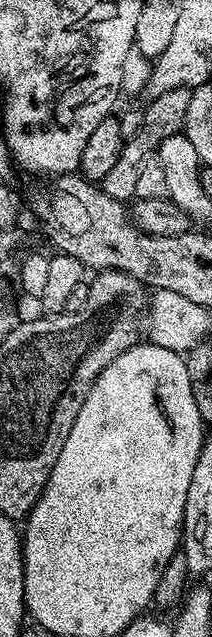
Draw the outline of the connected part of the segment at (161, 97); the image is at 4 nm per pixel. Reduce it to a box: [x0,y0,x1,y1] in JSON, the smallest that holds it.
[99,87,193,201]

